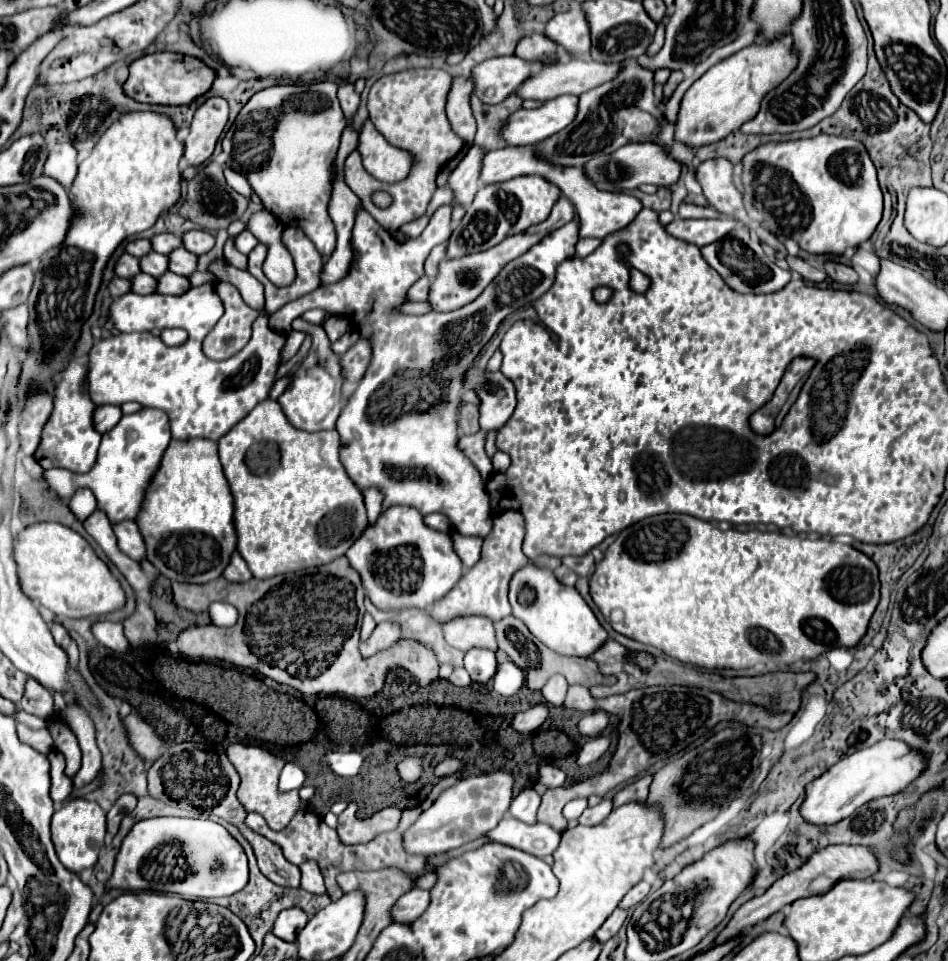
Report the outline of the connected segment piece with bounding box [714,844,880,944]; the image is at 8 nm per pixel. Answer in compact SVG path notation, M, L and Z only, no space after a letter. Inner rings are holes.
M838 844L838 846L822 848L816 854L812 854L804 866L800 866L798 870L782 876L764 894L754 896L744 906L740 906L740 910L734 914L734 918L728 922L728 926L720 932L720 936L714 940L714 944L720 944L720 940L726 940L728 936L736 936L736 934L744 932L746 928L752 928L756 922L766 920L770 914L778 912L786 904L792 904L792 902L796 902L800 898L806 898L806 896L828 892L828 888L832 888L840 880L866 880L866 878L872 878L878 872L878 868L880 868L878 856L868 846Z

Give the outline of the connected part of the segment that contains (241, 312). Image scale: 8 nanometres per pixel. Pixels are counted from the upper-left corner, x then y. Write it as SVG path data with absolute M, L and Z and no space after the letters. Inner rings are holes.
M220 282L216 284L216 292L224 304L224 316L206 336L206 344L202 344L202 350L210 360L226 360L240 352L244 344L248 344L252 322L260 312L246 306L232 284Z

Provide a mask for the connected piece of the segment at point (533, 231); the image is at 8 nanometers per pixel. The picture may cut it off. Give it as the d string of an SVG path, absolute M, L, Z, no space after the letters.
M562 196L562 198L554 204L550 216L548 216L544 222L534 224L534 226L530 226L528 230L524 230L524 232L520 232L520 234L508 236L506 240L502 240L500 244L496 244L496 246L490 248L490 250L476 252L476 254L466 254L466 256L462 256L462 258L444 258L444 260L440 262L440 272L438 272L438 276L436 276L434 284L430 286L430 296L428 296L428 300L430 300L432 308L434 308L436 312L448 312L448 310L458 310L458 308L462 308L462 306L474 302L474 300L484 292L484 288L498 276L498 272L500 272L510 260L514 260L514 258L518 258L520 254L524 254L524 252L526 252L528 248L532 248L538 240L542 240L544 234L556 230L556 228L560 228L560 226L564 226L564 224L570 222L572 218L574 218L574 204L572 204L568 198Z

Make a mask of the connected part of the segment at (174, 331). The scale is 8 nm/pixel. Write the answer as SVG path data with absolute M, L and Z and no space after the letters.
M164 328L162 334L160 334L160 340L166 344L166 346L180 346L186 342L186 334L182 328Z

